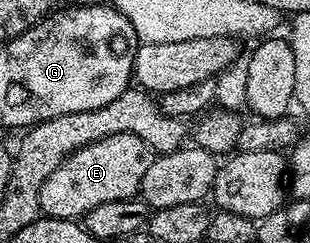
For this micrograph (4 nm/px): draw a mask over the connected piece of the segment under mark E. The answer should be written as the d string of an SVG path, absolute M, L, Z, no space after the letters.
M112 134L98 142L84 144L58 165L40 190L40 209L56 220L82 218L101 203L133 200L141 190L141 180L151 157L146 143L132 134Z

